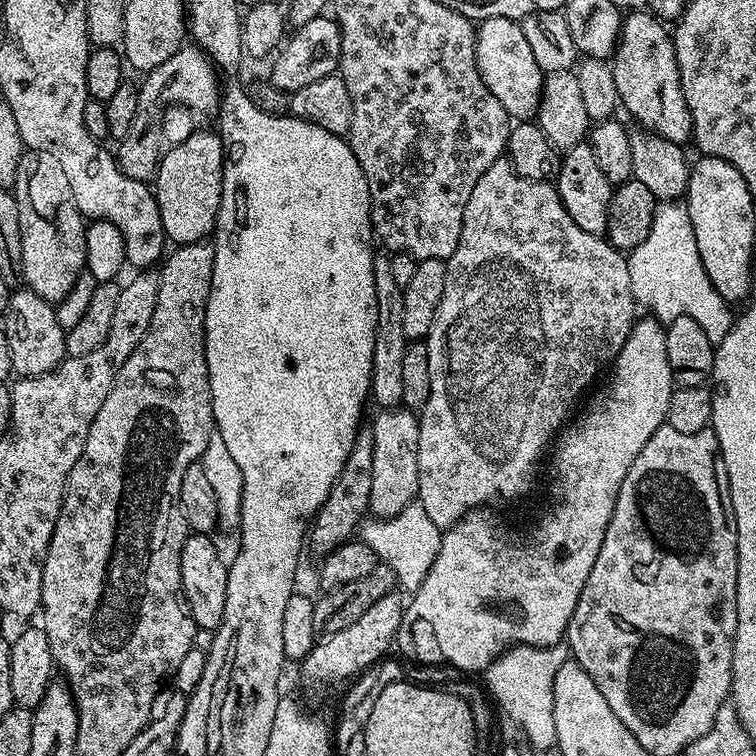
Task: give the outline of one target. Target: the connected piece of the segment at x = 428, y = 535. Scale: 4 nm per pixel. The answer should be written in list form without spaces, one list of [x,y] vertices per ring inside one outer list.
[[[419,502],[406,506],[406,510],[402,510],[402,514],[397,516],[365,519],[358,532],[359,539],[374,550],[377,561],[389,565],[394,570],[397,581],[402,588],[404,584],[403,591],[408,594],[417,592],[430,574],[430,566],[434,566],[434,560],[438,558],[441,535],[441,528],[430,522],[430,517],[426,510],[422,510]]]

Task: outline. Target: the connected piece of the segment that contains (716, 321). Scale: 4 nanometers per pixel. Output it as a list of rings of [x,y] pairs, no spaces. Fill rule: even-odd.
[[[680,202],[657,203],[656,212],[652,215],[650,234],[646,234],[646,242],[642,242],[627,257],[630,270],[630,290],[634,294],[637,305],[641,309],[649,308],[651,315],[661,322],[674,318],[694,318],[698,326],[702,326],[703,333],[712,345],[718,345],[722,338],[732,329],[734,312],[731,312],[729,301],[714,290],[706,270],[702,266],[702,258],[698,254],[698,242],[694,242],[694,230],[690,226],[690,214],[687,207]]]

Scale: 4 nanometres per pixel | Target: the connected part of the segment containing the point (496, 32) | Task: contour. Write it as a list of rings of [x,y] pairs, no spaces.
[[[497,16],[479,21],[476,29],[476,65],[478,74],[482,74],[482,82],[486,82],[490,94],[502,102],[502,110],[506,110],[509,118],[524,122],[535,117],[546,73],[538,66],[534,53],[526,43],[520,21]]]

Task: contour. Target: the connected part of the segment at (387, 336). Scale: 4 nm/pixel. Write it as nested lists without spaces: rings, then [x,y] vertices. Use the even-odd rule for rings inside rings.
[[[377,255],[374,259],[374,298],[378,306],[378,322],[374,330],[374,358],[372,359],[371,399],[380,403],[381,409],[397,407],[402,401],[402,357],[410,342],[406,330],[402,330],[404,290],[398,286],[390,271],[388,256]]]

